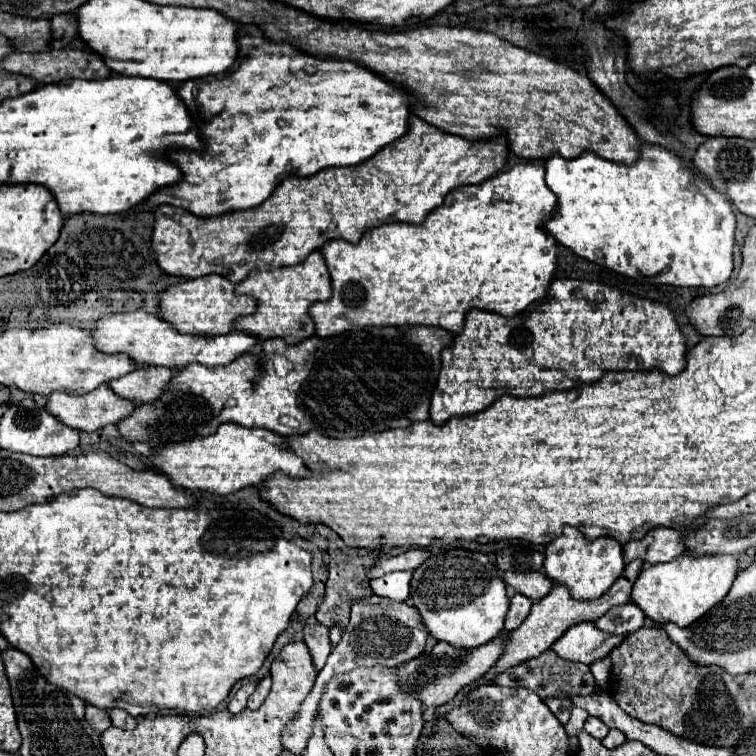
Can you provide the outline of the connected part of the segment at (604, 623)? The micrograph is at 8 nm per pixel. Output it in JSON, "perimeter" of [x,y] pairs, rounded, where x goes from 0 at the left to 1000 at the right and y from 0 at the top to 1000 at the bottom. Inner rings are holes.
{"perimeter":[[[829,798],[806,806],[795,819],[787,821],[787,827],[811,840],[832,840],[853,827],[853,813],[840,798]]]}

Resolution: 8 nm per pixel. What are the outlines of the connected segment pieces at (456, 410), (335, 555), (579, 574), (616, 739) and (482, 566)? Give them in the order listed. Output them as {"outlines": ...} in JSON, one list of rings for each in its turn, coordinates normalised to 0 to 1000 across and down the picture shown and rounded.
{"outlines":[[[[731,369],[721,398],[708,411],[689,414],[681,422],[668,422],[657,414],[623,409],[618,414],[612,440],[602,448],[599,459],[586,464],[583,475],[586,485],[567,541],[567,554],[575,562],[586,562],[602,549],[620,549],[644,541],[665,522],[716,525],[726,517],[747,517],[761,515],[771,507],[790,507],[800,496],[800,491],[853,493],[861,488],[872,488],[880,496],[896,496],[906,488],[906,446],[896,433],[890,414],[877,401],[864,401],[858,396],[821,388],[819,382],[798,374]]],[[[446,726],[446,729],[435,731],[435,766],[433,766],[433,776],[430,776],[430,790],[417,811],[419,824],[425,824],[435,832],[450,829],[455,835],[463,820],[464,795],[493,787],[491,776],[488,776],[485,753],[491,753],[499,745],[499,731],[488,731],[483,737],[475,737],[470,729],[472,726],[464,726],[464,731],[454,731]]],[[[747,697],[745,705],[731,713],[721,726],[721,761],[737,771],[747,774],[761,792],[790,792],[795,790],[827,755],[824,745],[824,726],[813,713],[792,710],[787,716],[774,713],[763,697]]],[[[808,964],[808,967],[806,967],[806,972],[798,978],[798,985],[800,985],[803,991],[811,991],[811,988],[821,985],[824,980],[829,980],[827,970],[824,970],[824,967],[819,967],[819,964]]],[[[594,726],[567,737],[546,755],[544,798],[554,808],[567,840],[607,858],[626,858],[655,845],[665,835],[673,806],[671,776],[644,734],[615,726]]]]}

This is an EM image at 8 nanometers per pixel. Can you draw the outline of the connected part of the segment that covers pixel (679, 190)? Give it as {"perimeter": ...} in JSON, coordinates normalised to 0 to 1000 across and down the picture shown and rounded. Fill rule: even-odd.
{"perimeter":[[[851,189],[848,208],[837,218],[800,213],[779,200],[761,210],[731,205],[721,213],[721,237],[737,261],[734,279],[721,292],[724,306],[766,340],[827,366],[872,366],[890,380],[948,380],[967,366],[972,327],[967,269],[927,231],[911,229],[893,202]]]}

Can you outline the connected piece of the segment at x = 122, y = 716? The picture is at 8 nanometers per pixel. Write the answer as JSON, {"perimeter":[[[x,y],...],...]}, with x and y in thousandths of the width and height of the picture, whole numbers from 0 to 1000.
{"perimeter":[[[144,938],[142,940],[144,948],[147,948],[147,956],[149,962],[157,962],[157,964],[179,964],[181,962],[181,951],[173,948],[168,940],[163,938]]]}

